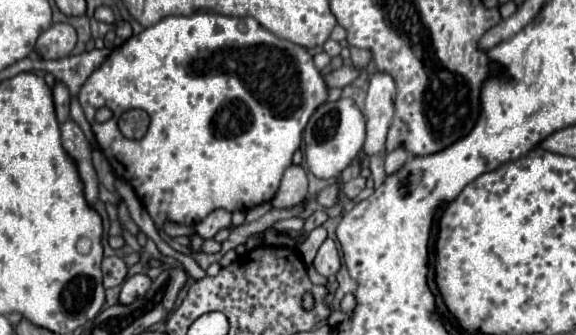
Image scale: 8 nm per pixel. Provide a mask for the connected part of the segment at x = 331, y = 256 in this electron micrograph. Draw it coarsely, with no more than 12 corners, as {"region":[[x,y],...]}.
{"region":[[330,237],[312,265],[324,277],[338,273],[340,255]]}

